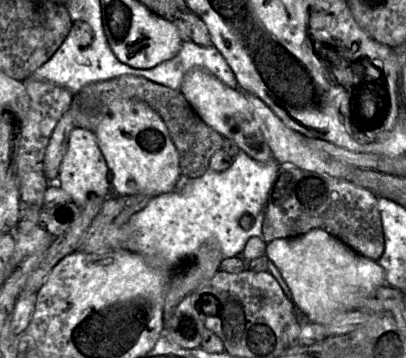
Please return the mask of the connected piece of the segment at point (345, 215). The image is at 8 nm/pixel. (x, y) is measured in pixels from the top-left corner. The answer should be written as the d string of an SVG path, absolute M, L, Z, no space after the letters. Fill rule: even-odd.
M293 164L279 165L277 175L268 193L262 222L262 240L270 243L275 239L294 238L321 229L337 238L356 253L376 261L384 249L384 236L378 210L377 196L343 179L300 169Z

